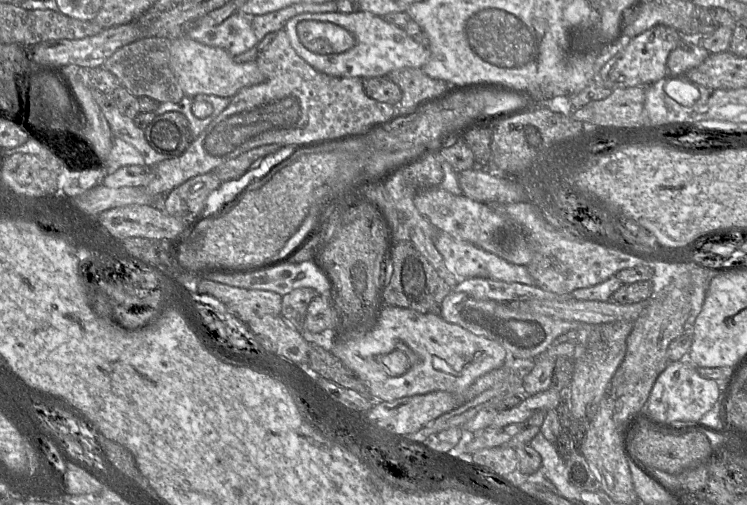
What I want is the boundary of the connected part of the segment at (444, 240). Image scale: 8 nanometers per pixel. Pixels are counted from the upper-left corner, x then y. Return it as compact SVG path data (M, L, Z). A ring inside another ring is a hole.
M437 231L434 237L434 245L442 255L447 269L458 279L458 283L468 278L481 277L504 282L535 285L535 280L528 272L526 266L509 263L493 253L469 242L456 239L448 233Z

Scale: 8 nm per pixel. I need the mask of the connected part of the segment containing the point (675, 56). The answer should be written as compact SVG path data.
M682 36L678 46L667 58L668 75L684 75L690 69L701 64L710 53L699 46L699 37Z

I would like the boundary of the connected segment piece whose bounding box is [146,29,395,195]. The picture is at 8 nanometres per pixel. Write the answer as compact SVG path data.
M285 29L277 31L276 38L259 53L256 62L265 81L239 90L229 106L179 156L166 159L153 168L153 178L146 185L151 195L166 195L187 180L212 172L216 167L240 154L265 144L298 145L320 138L359 131L373 123L384 121L395 114L395 106L368 97L360 77L333 77L321 73L302 59L291 46Z

